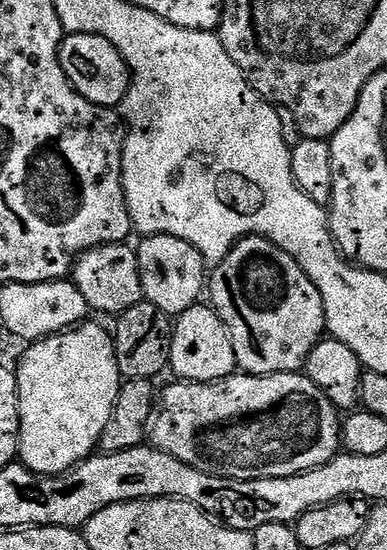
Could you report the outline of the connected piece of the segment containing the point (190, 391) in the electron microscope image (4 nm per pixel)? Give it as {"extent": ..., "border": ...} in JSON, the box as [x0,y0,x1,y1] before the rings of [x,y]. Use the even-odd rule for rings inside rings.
{"extent":[150,372,342,482],"border":[[[237,372],[231,374],[229,378],[223,378],[222,380],[218,380],[217,382],[186,382],[183,380],[172,380],[172,383],[169,384],[168,387],[165,388],[164,391],[159,391],[158,394],[158,405],[154,410],[154,417],[150,422],[150,442],[151,445],[155,446],[156,449],[161,450],[162,452],[166,452],[170,456],[174,456],[174,460],[182,460],[182,464],[186,464],[190,468],[194,468],[198,472],[202,472],[203,474],[209,474],[210,476],[214,476],[215,478],[233,478],[234,480],[238,480],[239,482],[249,482],[250,480],[262,480],[263,478],[289,478],[290,476],[294,476],[295,474],[301,474],[302,472],[306,472],[307,470],[313,470],[314,468],[318,468],[322,464],[326,464],[329,460],[336,457],[337,454],[341,453],[342,443],[340,440],[340,431],[342,429],[342,418],[338,413],[336,405],[334,405],[329,398],[327,398],[322,391],[315,384],[310,381],[310,379],[305,376],[303,373],[297,372],[294,374],[245,374],[243,372]]]}

